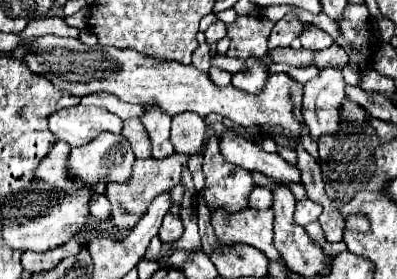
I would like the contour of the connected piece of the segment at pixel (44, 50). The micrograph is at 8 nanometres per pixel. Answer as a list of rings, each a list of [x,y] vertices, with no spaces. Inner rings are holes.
[[[55,35],[29,37],[23,39],[19,45],[29,45],[29,53],[23,61],[27,63],[31,73],[43,75],[55,87],[79,97],[105,91],[125,103],[157,105],[169,117],[185,111],[197,113],[201,117],[219,113],[223,117],[229,117],[243,129],[249,129],[253,135],[265,135],[269,129],[273,129],[273,125],[281,125],[285,133],[289,133],[291,137],[299,137],[299,123],[293,117],[287,73],[269,75],[265,89],[259,95],[249,95],[233,85],[217,87],[205,73],[201,73],[193,65],[149,61],[149,57],[141,57],[137,51],[131,49],[113,49],[103,45],[89,47],[79,39]]]

